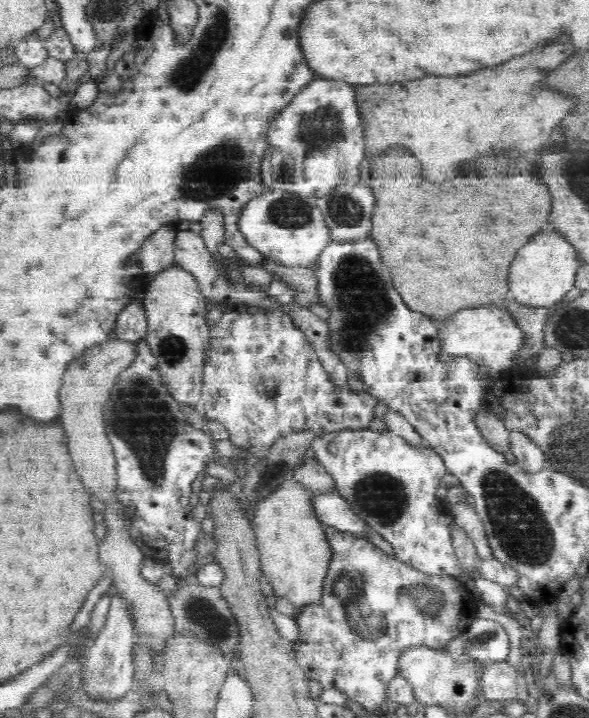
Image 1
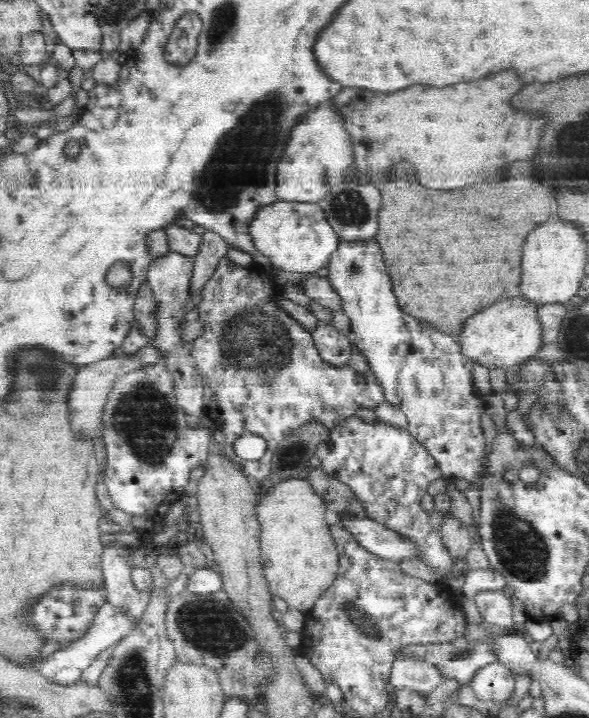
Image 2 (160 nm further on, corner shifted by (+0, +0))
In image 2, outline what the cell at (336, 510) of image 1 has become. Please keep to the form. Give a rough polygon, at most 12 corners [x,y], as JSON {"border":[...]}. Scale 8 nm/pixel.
{"border":[[342,514],[360,546],[382,558],[412,559],[412,545],[374,519]]}

